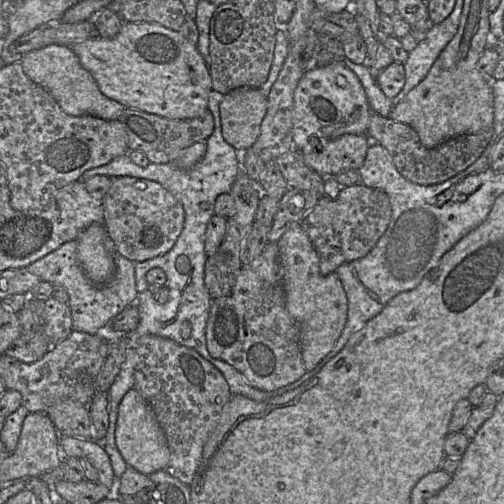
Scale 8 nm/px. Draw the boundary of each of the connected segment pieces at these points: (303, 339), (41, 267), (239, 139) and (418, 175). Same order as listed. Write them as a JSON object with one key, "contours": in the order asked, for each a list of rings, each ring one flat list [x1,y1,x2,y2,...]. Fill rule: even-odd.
{"contours":[[[299,223,292,224,277,242,285,306,299,329,299,345,306,371,313,370,333,349,346,320,348,302,336,272,322,275,319,257]],[[76,240,62,244,58,249,31,263,26,268,38,276,41,281,65,288,69,296,68,305,72,315,73,330,97,335,102,339,101,329,124,308,134,304,138,296,135,262,114,252,112,256,115,262,115,272,112,278,103,285,94,284,84,273,77,257]],[[240,87,223,95,220,120,224,140,245,152,257,141,266,115,268,97,259,88]],[[371,112,367,136,388,152,397,171,412,183,424,186,444,183,471,166,484,152,493,135,493,128,472,135,452,138,435,148,425,148,416,131,410,126,395,122]]]}

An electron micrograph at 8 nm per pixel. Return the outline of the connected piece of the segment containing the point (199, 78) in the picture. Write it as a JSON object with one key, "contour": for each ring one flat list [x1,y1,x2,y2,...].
{"contour":[[124,22,114,38,97,36,74,44,72,49,82,66,93,76,102,94,119,102,125,108,172,120,193,119,208,109,208,95,212,91,209,67,197,46,179,32,157,23]]}

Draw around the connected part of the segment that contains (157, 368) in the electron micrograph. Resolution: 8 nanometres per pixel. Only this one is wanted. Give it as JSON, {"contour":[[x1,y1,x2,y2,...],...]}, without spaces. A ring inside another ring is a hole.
{"contour":[[134,332,128,335,138,354,134,388,152,407,167,438,170,459,166,471,190,486,202,463,204,446,218,424,222,408,232,396,229,385,223,374,192,348,157,335,146,334,135,337]]}

